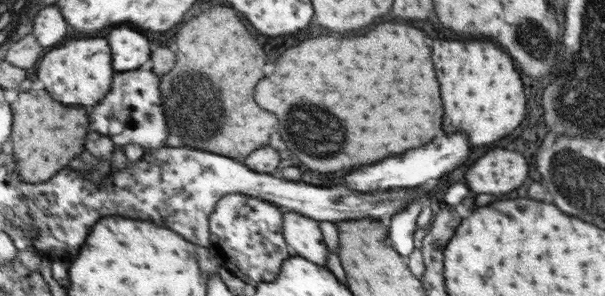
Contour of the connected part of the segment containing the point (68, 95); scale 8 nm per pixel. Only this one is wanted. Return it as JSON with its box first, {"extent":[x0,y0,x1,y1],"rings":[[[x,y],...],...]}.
{"extent":[38,39,112,105],"rings":[[[76,39],[64,47],[52,49],[40,61],[38,77],[44,81],[44,89],[60,103],[68,105],[98,105],[112,87],[112,53],[106,39]]]}

